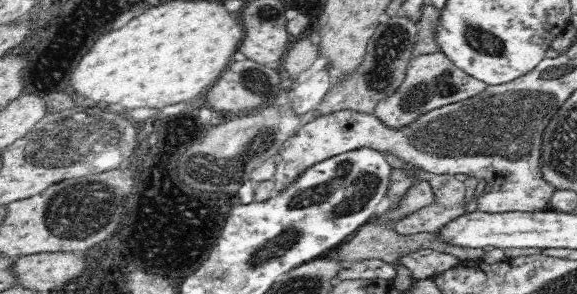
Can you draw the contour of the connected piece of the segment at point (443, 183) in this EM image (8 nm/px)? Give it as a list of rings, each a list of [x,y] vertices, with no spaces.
[[[437,175],[430,181],[430,185],[434,193],[434,203],[399,220],[395,225],[397,234],[407,236],[407,234],[435,233],[446,226],[450,220],[455,220],[465,214],[465,205],[461,204],[465,198],[465,184],[462,181],[457,180],[454,175]]]

